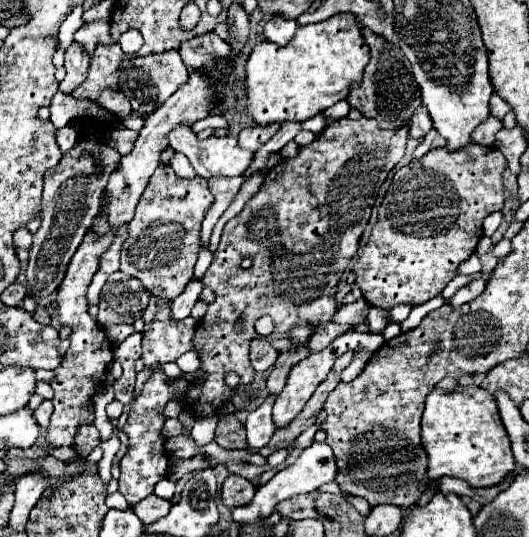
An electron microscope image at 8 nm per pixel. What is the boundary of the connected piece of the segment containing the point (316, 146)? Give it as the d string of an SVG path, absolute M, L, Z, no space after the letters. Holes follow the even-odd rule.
M348 117L330 121L328 127L324 127L324 133L320 135L320 139L312 141L310 145L300 147L296 157L284 159L276 167L272 167L266 173L260 191L252 199L248 199L244 209L234 219L230 219L224 225L220 245L214 253L214 261L210 263L208 271L202 277L202 283L214 291L216 301L208 305L208 311L198 323L198 329L194 333L192 347L194 347L194 353L198 353L200 357L200 371L204 371L204 375L202 379L190 381L184 397L180 399L180 403L184 405L188 413L196 417L216 415L220 407L236 395L236 389L238 389L238 387L226 385L228 373L240 375L240 385L250 385L254 381L256 373L248 357L252 339L276 341L276 339L286 337L286 333L290 333L294 325L304 325L306 321L314 321L318 329L324 329L332 323L336 311L340 309L336 301L340 277L358 251L358 241L368 225L380 185L384 183L388 171L404 155L406 141L408 141L408 129L410 125L400 127L400 129L390 129L390 131L380 129L378 123L368 117L360 117L358 121L352 121ZM276 225L280 227L276 229L276 233L280 235L278 251L270 239L270 229L274 233ZM246 257L252 259L252 267L242 269L240 261ZM264 315L272 317L274 333L260 337L254 329L254 323ZM236 319L244 321L244 327L240 333L234 331Z

